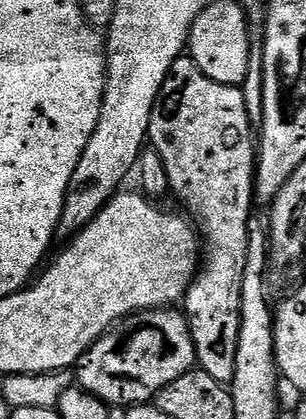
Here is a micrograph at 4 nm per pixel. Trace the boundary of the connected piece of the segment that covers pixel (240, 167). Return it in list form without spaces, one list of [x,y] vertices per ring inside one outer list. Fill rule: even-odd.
[[[188,55],[181,56],[181,58],[179,58],[171,67],[171,71],[167,75],[167,79],[159,91],[159,99],[155,103],[153,114],[151,115],[151,123],[149,124],[149,141],[151,142],[152,148],[159,151],[159,155],[163,159],[163,167],[167,167],[167,179],[169,180],[169,188],[172,196],[174,198],[177,196],[178,199],[186,205],[184,208],[196,218],[195,224],[199,230],[200,236],[203,238],[203,256],[199,261],[197,275],[189,285],[189,290],[185,293],[183,298],[183,312],[185,318],[189,321],[191,339],[195,343],[197,365],[203,371],[207,371],[207,375],[211,375],[211,379],[219,379],[219,383],[229,385],[235,375],[235,354],[239,351],[239,319],[241,318],[241,300],[243,299],[243,271],[247,271],[249,218],[254,216],[255,213],[255,209],[253,209],[253,205],[255,206],[253,178],[257,168],[257,141],[255,140],[255,127],[247,115],[247,103],[245,102],[243,91],[236,85],[215,83],[215,79],[203,75],[203,71],[193,62],[192,57]]]

